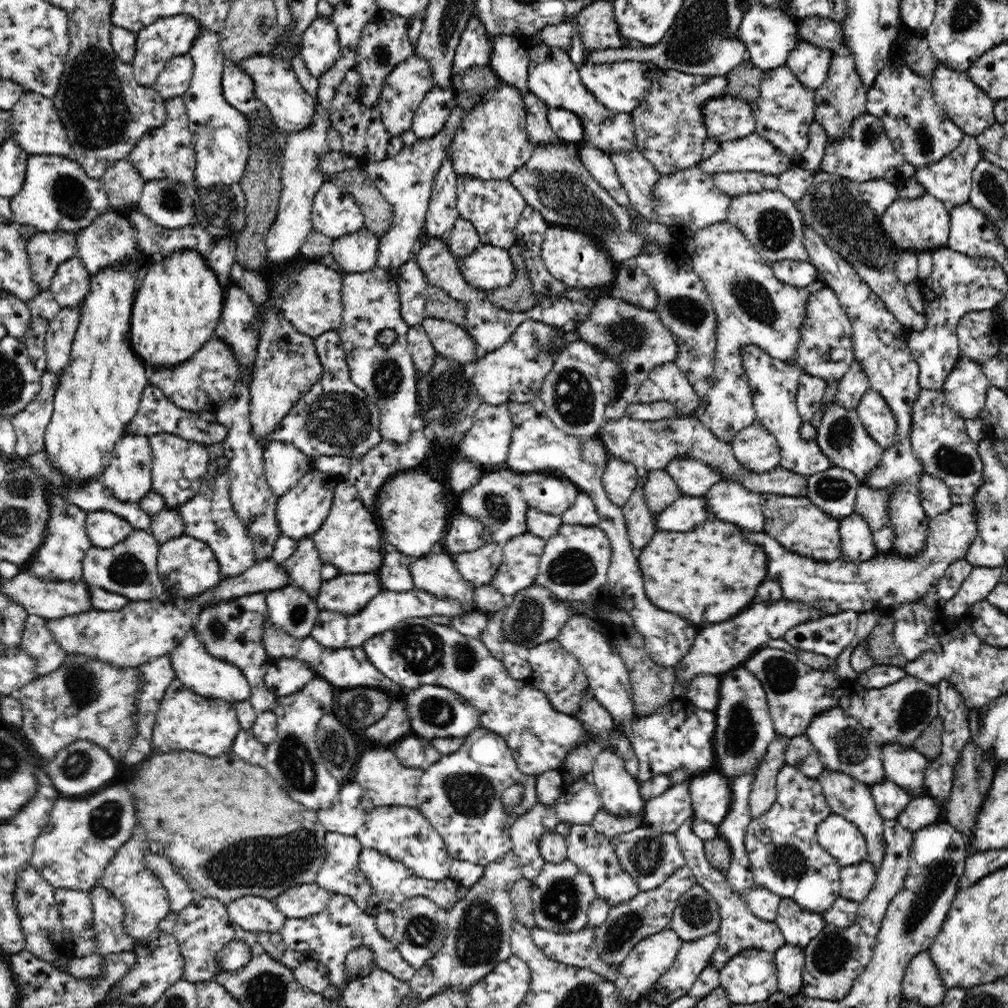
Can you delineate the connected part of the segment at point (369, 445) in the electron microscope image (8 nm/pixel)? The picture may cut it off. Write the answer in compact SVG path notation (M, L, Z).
M338 330L319 334L314 343L323 365L322 377L294 403L282 422L269 434L269 442L289 442L311 458L362 456L382 441L380 409L364 389L354 385Z

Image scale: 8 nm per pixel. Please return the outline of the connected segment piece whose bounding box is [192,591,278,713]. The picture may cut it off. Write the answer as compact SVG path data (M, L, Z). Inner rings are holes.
M262 591L242 595L232 600L222 600L218 604L214 602L212 606L204 610L200 609L198 623L192 624L194 633L202 639L206 647L206 653L224 659L242 669L242 674L250 683L251 698L249 701L257 713L272 711L278 697L264 683L266 670L273 661L268 658L264 641L262 641L266 620L266 591Z

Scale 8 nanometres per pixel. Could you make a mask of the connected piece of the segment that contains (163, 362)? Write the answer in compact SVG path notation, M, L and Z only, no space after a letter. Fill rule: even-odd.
M194 249L180 250L166 258L154 260L146 276L142 278L132 310L130 345L134 353L138 353L138 357L145 361L148 370L174 368L186 362L214 337L224 307L227 286L218 281L217 275L208 267L205 258Z

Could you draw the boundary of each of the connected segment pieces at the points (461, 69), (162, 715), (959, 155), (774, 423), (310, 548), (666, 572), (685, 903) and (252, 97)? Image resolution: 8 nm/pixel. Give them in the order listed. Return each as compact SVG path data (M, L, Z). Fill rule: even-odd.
M472 14L454 54L452 76L463 74L470 68L476 69L490 64L492 46L493 40L490 39L483 22Z
M174 679L166 688L158 714L155 715L154 750L158 754L172 750L192 750L206 756L230 752L241 729L234 706L230 701L200 696L187 689L182 681Z
M965 135L957 148L950 154L946 154L944 158L940 158L938 162L928 164L924 168L916 167L912 178L916 179L916 183L922 184L926 192L950 207L969 204L972 172L982 159L981 146L977 143L977 137Z
M748 345L741 350L741 362L746 370L747 381L750 382L756 422L763 424L770 434L776 437L780 447L780 465L792 473L804 476L828 470L831 467L830 459L820 451L817 444L810 443L800 436L800 426L803 422L796 406L796 392L798 382L805 371L797 362L777 360L756 345Z
M310 536L300 538L294 554L282 562L291 578L291 584L302 588L312 599L318 594L323 581L322 564L313 537Z
M710 518L686 532L657 529L646 546L638 550L638 564L650 601L674 612L691 624L724 622L750 606L756 588L767 579L768 555L756 543L746 541L743 528Z
M696 884L679 898L669 928L683 941L695 941L718 931L720 921L718 903Z
M227 60L222 72L222 89L228 104L247 116L264 106L254 93L254 79Z

